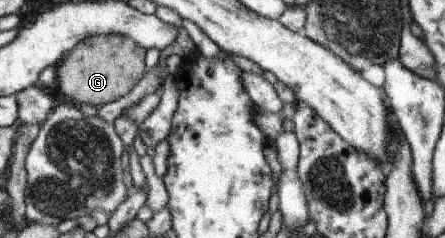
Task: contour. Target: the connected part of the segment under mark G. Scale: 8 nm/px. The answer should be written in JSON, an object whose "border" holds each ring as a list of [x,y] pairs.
{"border":[[[116,34],[94,36],[80,42],[74,51],[56,67],[55,82],[74,104],[101,105],[114,102],[132,92],[146,76],[146,50],[132,38]]]}

